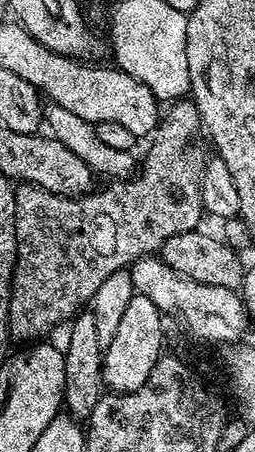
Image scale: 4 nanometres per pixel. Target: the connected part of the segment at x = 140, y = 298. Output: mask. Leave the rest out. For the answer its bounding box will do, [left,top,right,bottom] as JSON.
[101,292,163,393]

